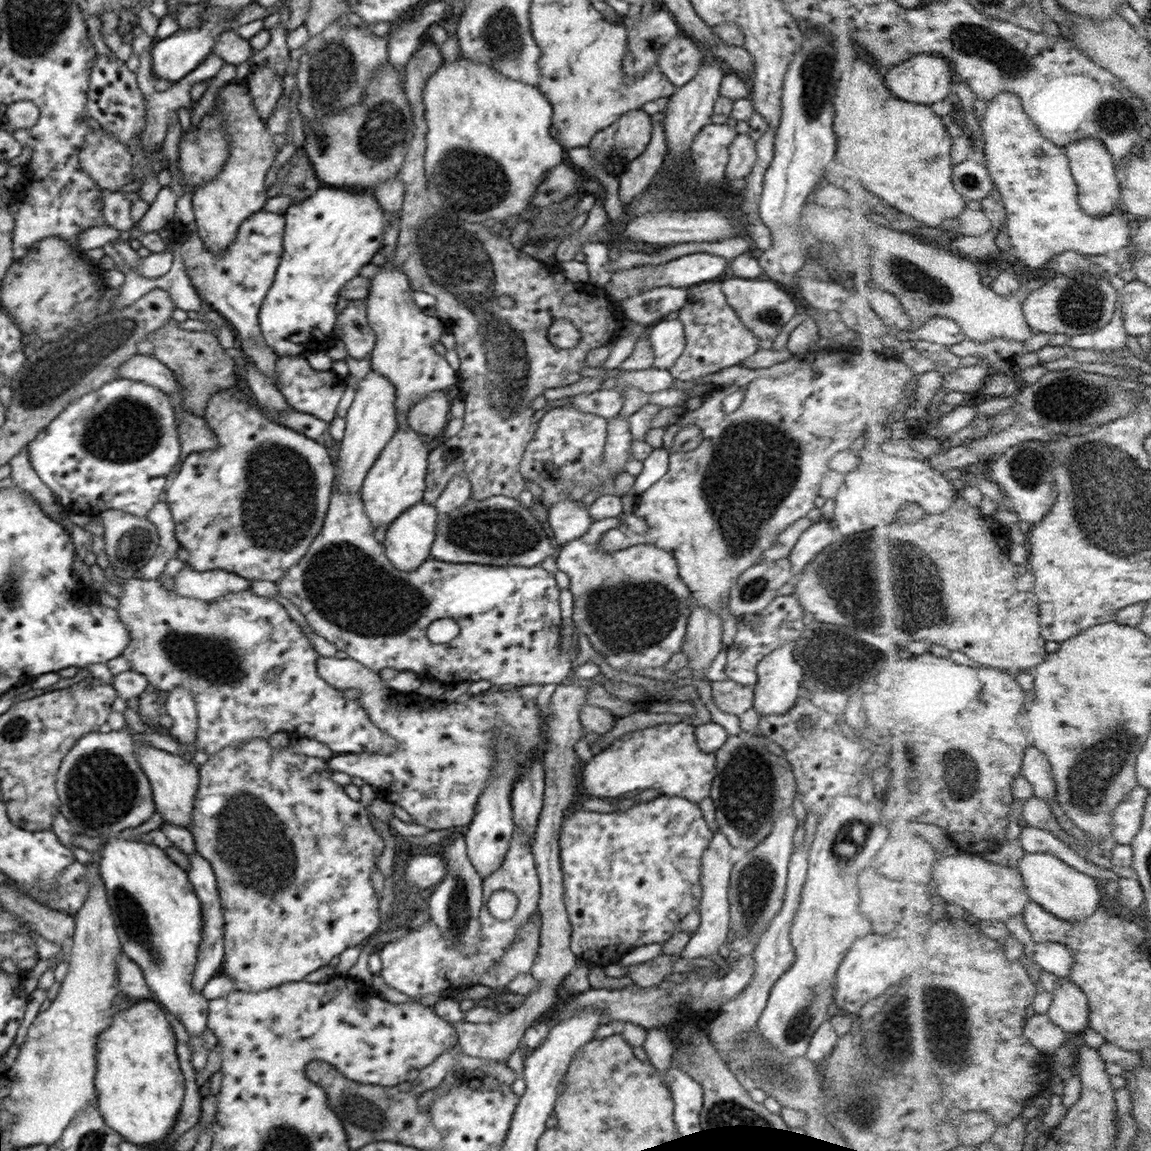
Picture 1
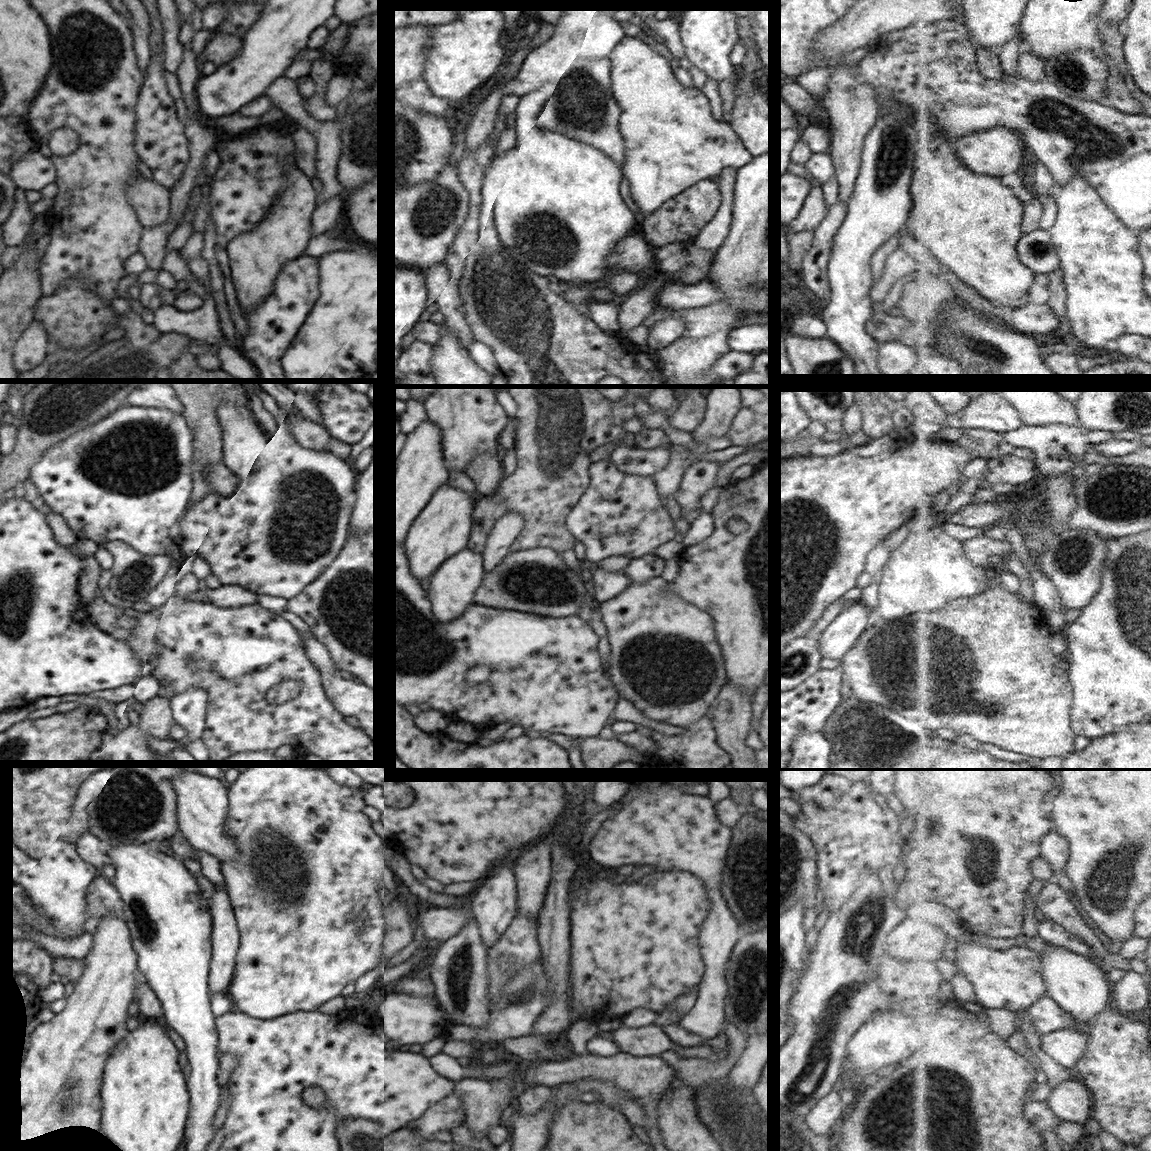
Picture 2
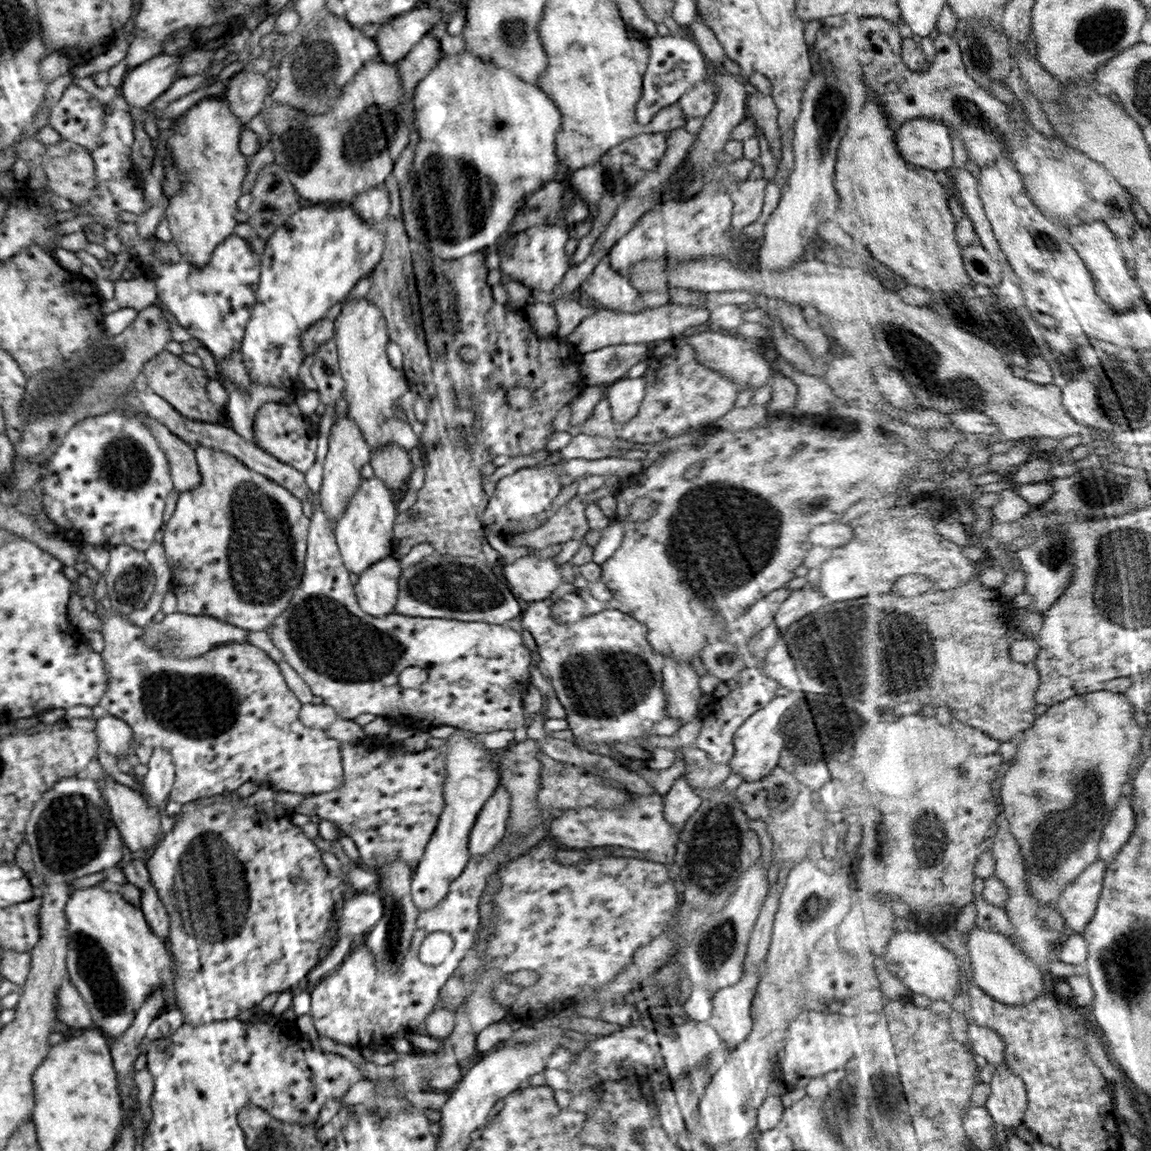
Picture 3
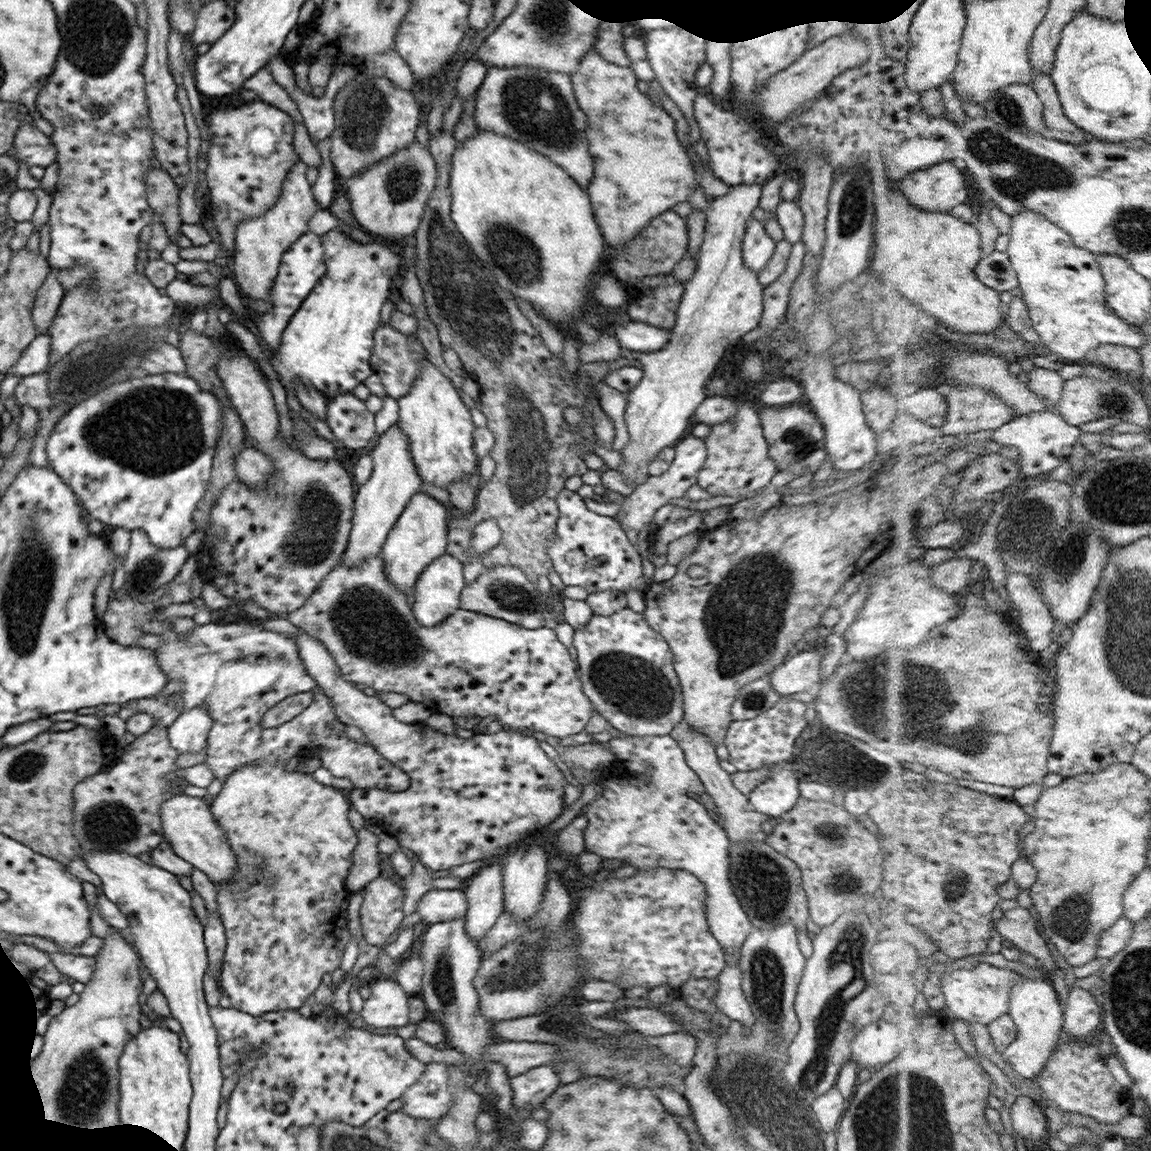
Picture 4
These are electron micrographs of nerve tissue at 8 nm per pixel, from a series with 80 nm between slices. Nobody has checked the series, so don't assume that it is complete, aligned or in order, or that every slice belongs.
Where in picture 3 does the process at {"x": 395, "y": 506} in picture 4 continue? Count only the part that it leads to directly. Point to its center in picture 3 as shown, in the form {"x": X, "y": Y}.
{"x": 348, "y": 451}

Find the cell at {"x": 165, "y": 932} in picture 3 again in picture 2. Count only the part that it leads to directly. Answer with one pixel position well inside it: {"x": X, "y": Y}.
{"x": 226, "y": 933}

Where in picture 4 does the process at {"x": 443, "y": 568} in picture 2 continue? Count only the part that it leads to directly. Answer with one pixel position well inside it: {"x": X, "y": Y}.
{"x": 437, "y": 592}

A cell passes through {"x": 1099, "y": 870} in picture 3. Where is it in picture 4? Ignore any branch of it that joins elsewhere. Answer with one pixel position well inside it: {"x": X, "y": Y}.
{"x": 1118, "y": 937}

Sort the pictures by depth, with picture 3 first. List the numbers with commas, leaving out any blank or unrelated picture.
3, 1, 2, 4

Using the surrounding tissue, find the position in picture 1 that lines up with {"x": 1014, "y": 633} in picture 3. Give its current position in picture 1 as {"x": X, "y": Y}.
{"x": 1011, "y": 565}

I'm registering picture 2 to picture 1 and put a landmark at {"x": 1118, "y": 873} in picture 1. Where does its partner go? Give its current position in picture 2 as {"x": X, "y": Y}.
{"x": 1131, "y": 967}

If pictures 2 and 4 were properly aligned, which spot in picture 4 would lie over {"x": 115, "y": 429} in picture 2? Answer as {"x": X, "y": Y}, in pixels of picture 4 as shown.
{"x": 136, "y": 400}

